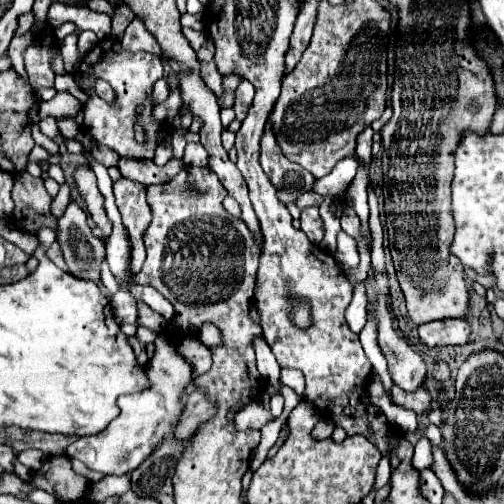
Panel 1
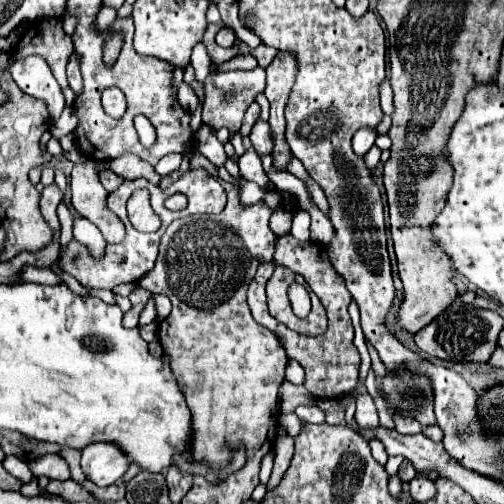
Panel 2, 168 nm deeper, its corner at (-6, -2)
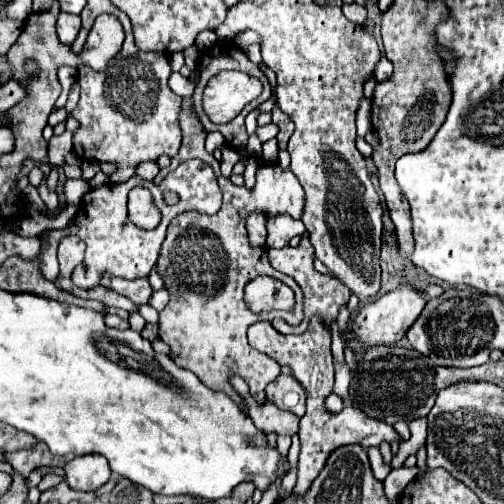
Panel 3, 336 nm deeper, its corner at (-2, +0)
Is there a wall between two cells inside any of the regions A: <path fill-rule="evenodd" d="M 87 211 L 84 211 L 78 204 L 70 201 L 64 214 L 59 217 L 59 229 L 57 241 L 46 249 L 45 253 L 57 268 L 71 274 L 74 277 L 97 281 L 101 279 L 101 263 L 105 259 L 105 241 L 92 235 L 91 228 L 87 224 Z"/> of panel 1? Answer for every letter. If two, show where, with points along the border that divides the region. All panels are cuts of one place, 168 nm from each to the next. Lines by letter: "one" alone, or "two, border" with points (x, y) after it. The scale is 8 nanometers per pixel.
A: two, border (57, 241), (63, 260), (72, 274)

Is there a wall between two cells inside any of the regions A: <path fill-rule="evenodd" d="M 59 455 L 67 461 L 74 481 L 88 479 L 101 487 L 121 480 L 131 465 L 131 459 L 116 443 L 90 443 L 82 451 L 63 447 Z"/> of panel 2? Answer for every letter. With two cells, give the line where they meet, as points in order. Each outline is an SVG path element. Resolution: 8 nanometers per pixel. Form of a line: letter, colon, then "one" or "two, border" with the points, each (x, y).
A: two, border (81, 451), (80, 466), (86, 478)

